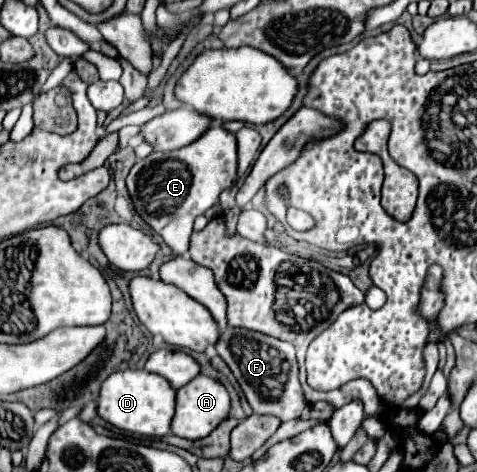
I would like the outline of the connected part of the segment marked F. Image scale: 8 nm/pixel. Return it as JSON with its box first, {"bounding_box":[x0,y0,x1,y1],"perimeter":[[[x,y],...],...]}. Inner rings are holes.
{"bounding_box":[216,327,308,421],"perimeter":[[[226,327],[216,345],[218,355],[226,361],[236,381],[240,383],[250,407],[258,415],[272,415],[280,421],[296,419],[308,405],[298,381],[298,363],[294,347],[288,341],[260,335],[248,329]]]}

